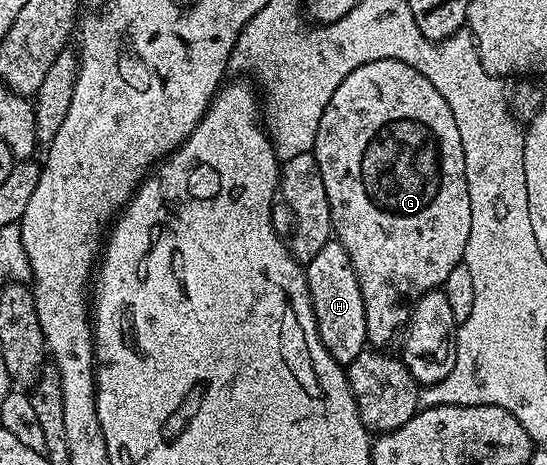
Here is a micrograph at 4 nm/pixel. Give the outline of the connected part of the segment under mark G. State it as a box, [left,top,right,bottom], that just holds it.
[311,59,470,347]

